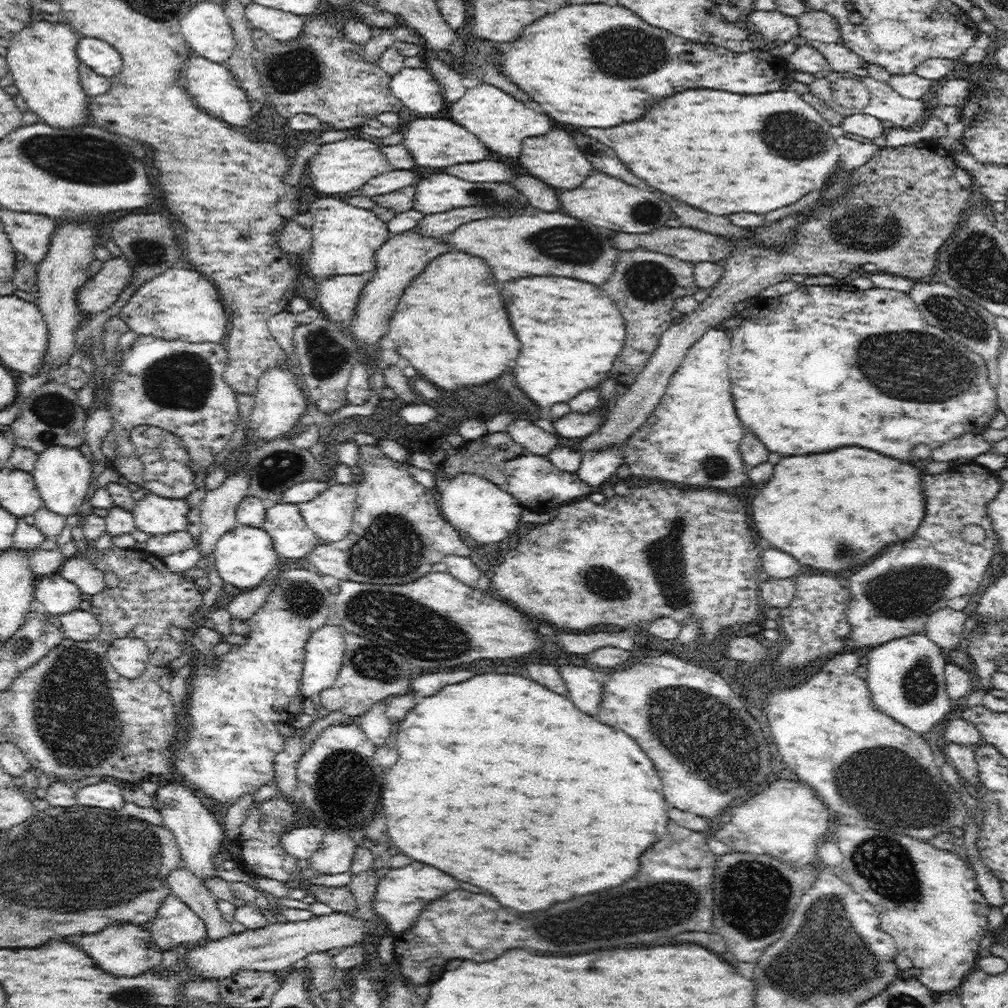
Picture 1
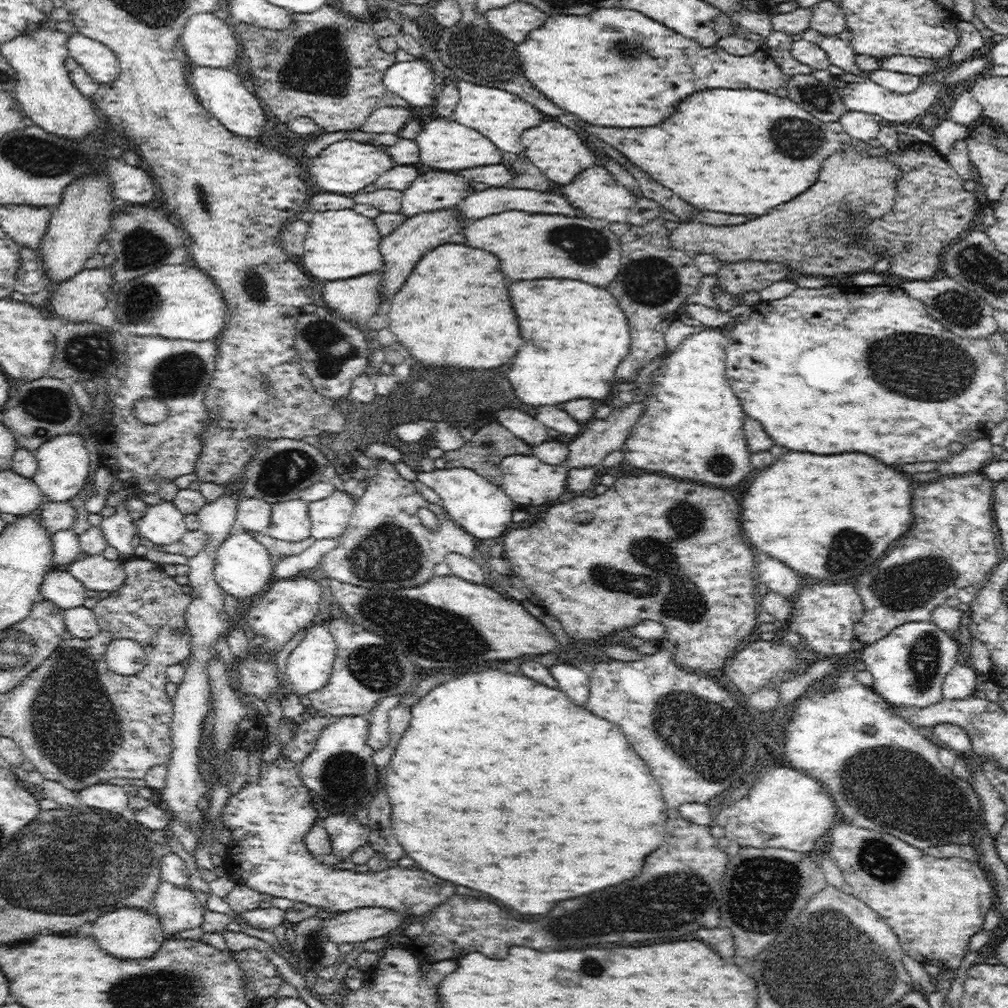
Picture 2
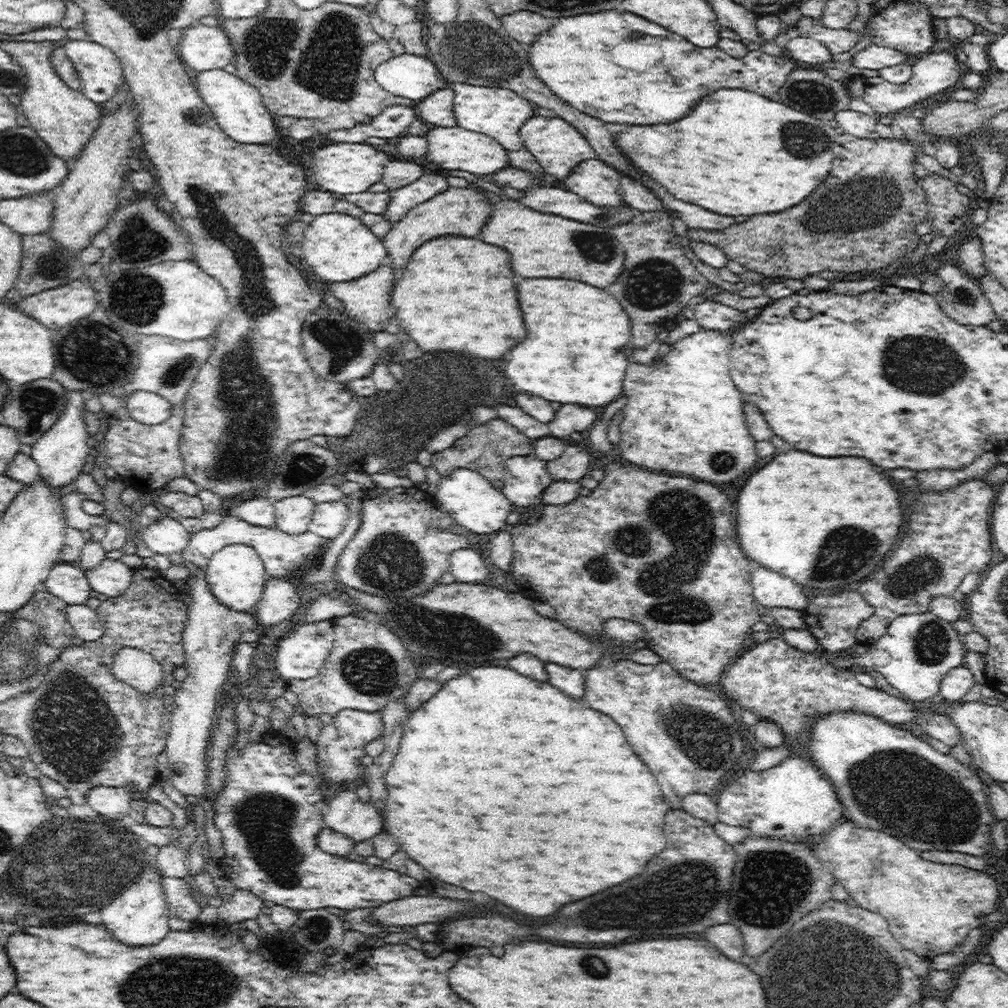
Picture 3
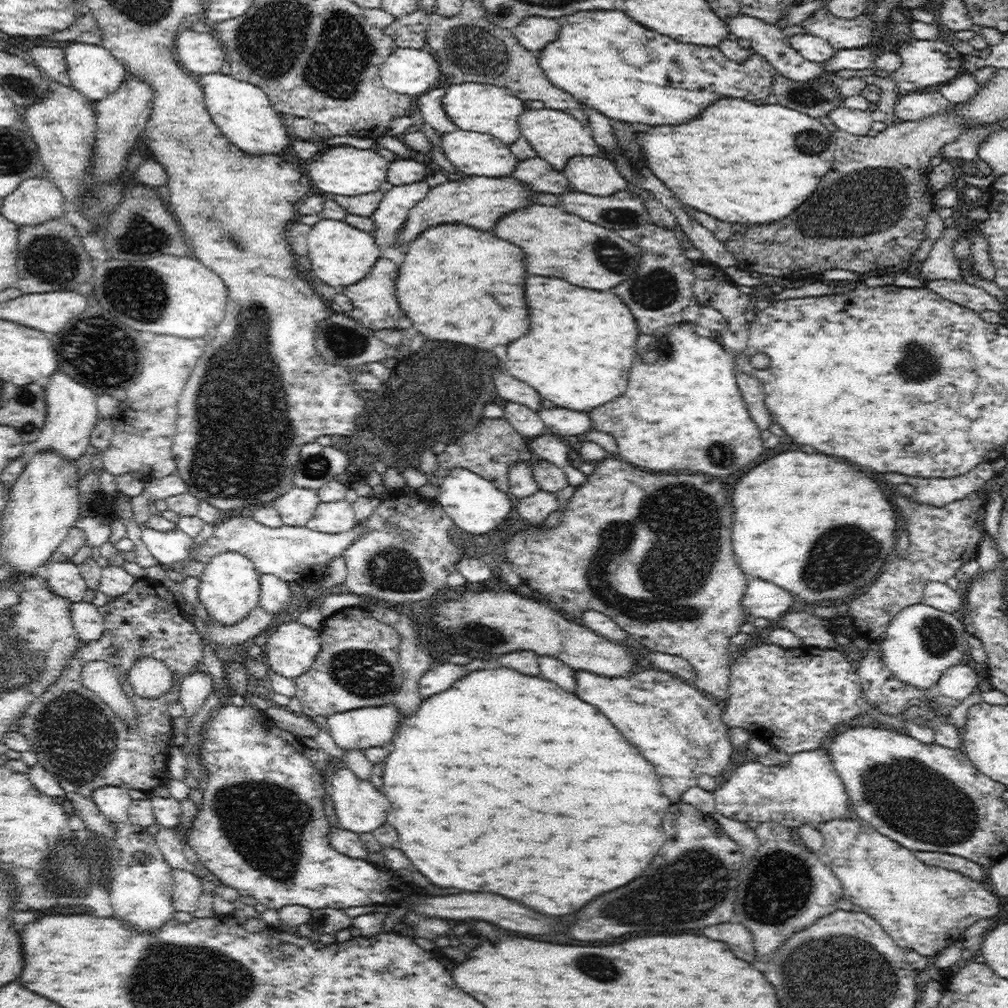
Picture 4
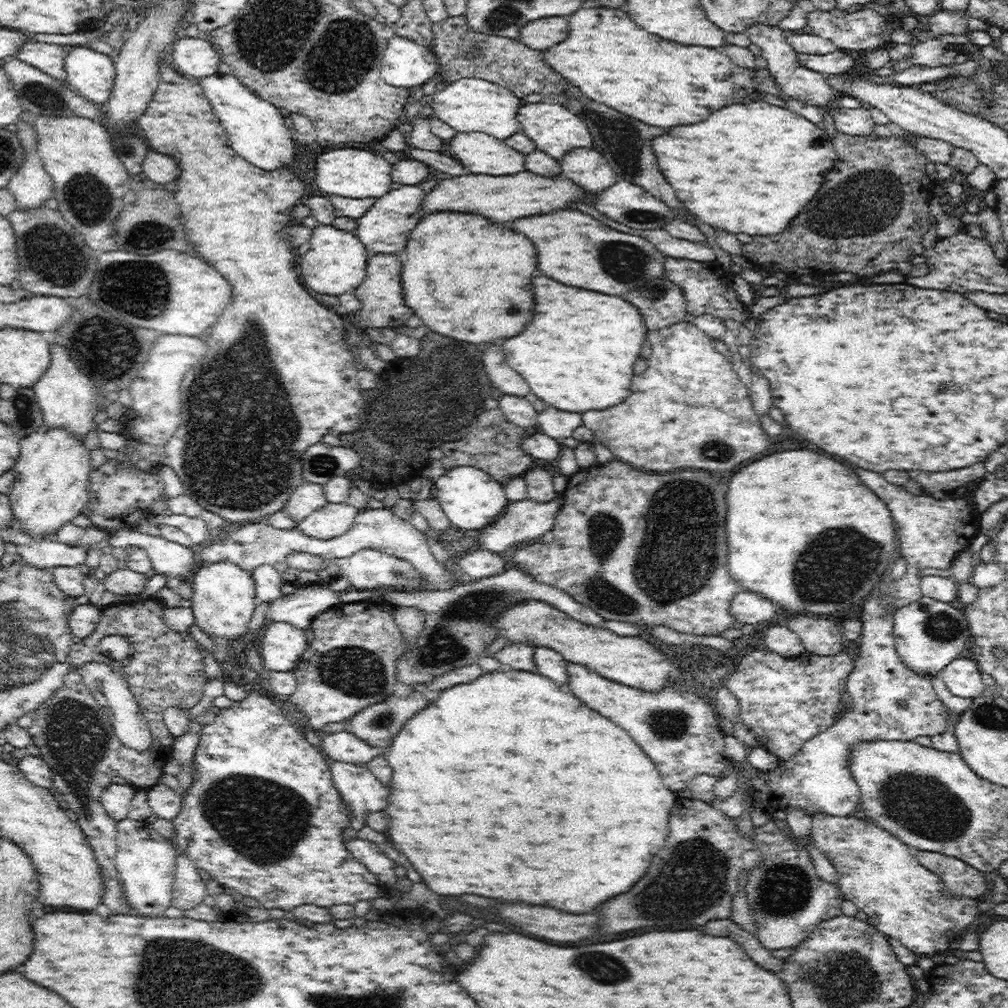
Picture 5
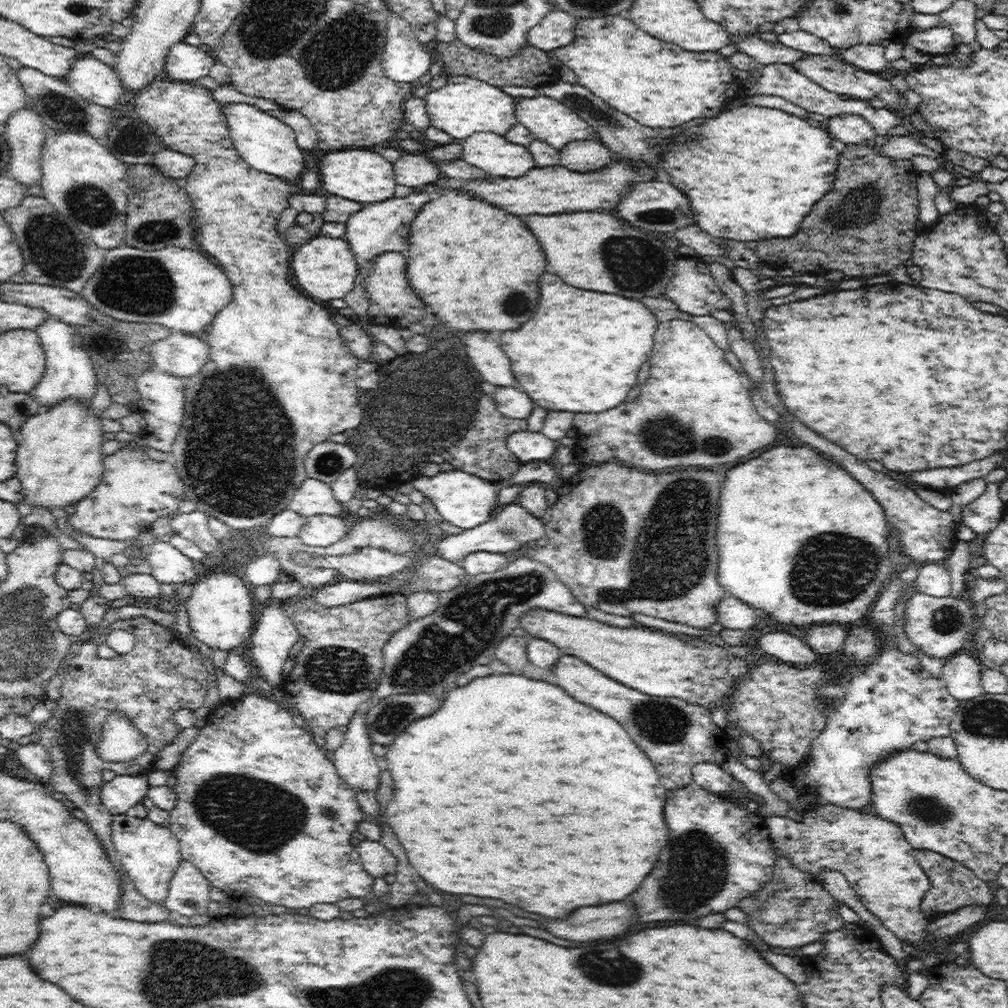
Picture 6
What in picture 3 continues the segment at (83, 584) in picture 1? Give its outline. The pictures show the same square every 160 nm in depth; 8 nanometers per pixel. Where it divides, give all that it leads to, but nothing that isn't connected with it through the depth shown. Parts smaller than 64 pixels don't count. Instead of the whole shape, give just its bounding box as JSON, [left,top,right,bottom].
[85,556,133,598]

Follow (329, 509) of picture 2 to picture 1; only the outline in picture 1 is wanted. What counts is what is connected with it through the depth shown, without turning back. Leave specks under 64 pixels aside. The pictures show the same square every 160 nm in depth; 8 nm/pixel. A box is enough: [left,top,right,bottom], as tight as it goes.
[299,482,357,542]

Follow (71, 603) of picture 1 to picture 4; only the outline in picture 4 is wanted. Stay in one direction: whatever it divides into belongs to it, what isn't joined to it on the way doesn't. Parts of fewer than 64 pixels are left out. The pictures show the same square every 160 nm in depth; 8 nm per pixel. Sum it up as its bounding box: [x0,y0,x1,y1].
[46,561,89,602]

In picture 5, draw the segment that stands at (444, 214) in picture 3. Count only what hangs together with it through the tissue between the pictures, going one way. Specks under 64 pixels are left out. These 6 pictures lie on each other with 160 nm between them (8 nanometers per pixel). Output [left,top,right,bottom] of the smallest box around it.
[424,170,584,224]

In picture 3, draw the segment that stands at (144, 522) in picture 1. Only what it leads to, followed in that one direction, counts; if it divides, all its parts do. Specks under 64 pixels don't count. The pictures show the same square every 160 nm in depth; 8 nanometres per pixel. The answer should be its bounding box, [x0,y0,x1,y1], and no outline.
[140,514,191,556]

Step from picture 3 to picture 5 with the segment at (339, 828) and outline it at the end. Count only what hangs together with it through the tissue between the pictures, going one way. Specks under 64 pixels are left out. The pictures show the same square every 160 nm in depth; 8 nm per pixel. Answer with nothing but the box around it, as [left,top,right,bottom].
[329,761,388,831]

